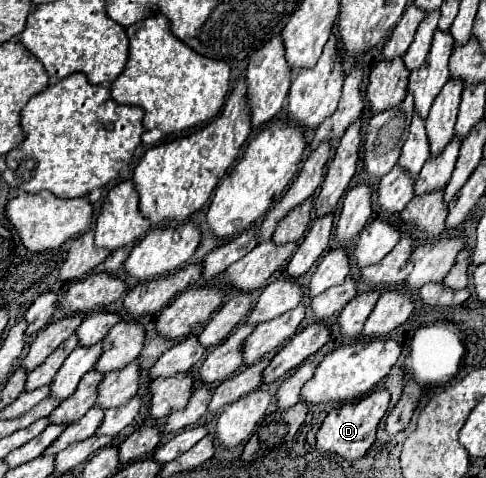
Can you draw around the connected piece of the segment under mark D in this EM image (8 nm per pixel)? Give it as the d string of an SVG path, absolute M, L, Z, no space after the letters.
M380 389L362 397L356 403L346 403L338 409L332 409L316 433L316 449L336 453L348 461L364 457L364 453L370 449L370 445L376 439L376 429L388 409L388 403L390 403L390 393L386 389Z

